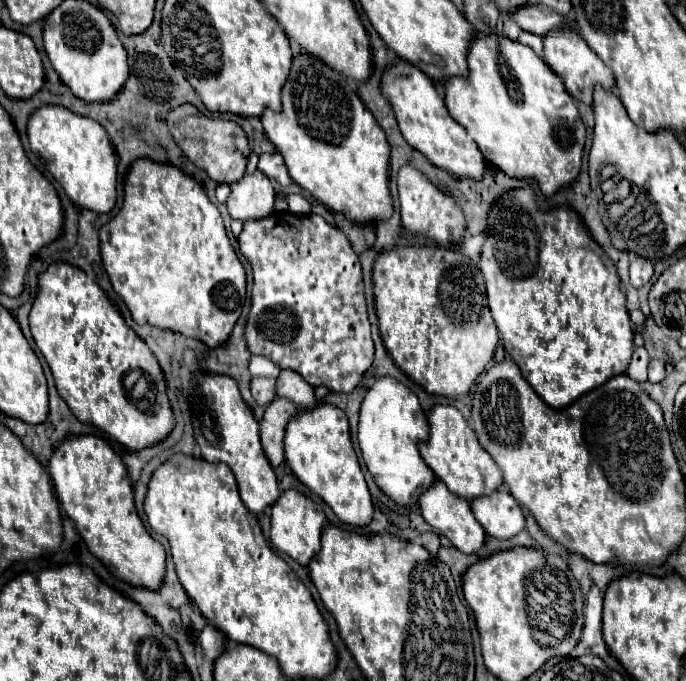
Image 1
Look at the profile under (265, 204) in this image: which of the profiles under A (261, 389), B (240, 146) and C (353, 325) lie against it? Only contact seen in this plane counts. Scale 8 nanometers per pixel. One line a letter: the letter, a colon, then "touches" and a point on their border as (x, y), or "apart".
A: apart
B: touches (238, 179)
C: touches (261, 218)

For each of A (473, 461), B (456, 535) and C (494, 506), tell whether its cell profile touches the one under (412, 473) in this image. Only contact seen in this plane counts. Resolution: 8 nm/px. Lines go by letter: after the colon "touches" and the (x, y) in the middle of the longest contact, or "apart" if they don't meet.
A: touches (419, 450)
B: touches (423, 491)
C: apart

